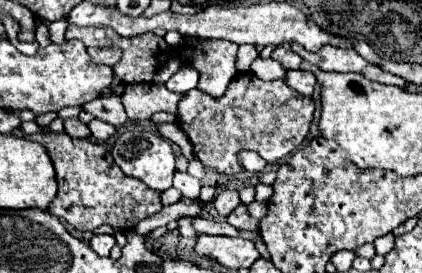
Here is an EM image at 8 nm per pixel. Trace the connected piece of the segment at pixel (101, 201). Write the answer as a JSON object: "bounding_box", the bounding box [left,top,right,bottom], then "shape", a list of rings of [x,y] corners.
{"bounding_box":[25,130,161,232],"shape":[[[51,130],[37,132],[31,136],[25,136],[27,140],[39,142],[45,146],[59,182],[59,192],[55,200],[49,204],[49,212],[65,222],[69,222],[79,232],[95,230],[101,224],[117,226],[125,232],[133,230],[135,224],[155,212],[159,212],[161,206],[161,192],[155,192],[153,188],[147,188],[141,180],[133,180],[129,176],[123,176],[121,168],[113,162],[111,152],[101,146],[93,144],[89,140],[71,138],[65,132],[57,134]]]}

